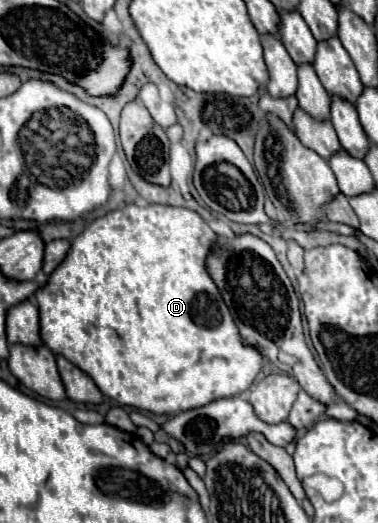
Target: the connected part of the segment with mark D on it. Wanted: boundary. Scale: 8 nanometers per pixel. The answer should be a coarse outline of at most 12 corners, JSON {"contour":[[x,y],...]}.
{"contour":[[187,208],[95,218],[35,292],[103,396],[177,414],[249,390]]}

